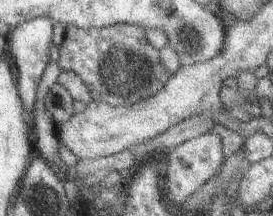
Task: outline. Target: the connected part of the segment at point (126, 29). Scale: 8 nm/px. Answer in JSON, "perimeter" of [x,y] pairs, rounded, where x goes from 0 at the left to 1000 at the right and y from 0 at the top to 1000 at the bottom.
{"perimeter":[[[429,106],[385,130],[300,134],[245,120],[231,148],[231,199],[216,213],[216,282],[231,329],[275,338],[330,412],[341,468],[399,491],[458,491],[531,463],[597,407],[623,343],[586,292],[586,236],[546,208],[535,139],[509,116]]]}

